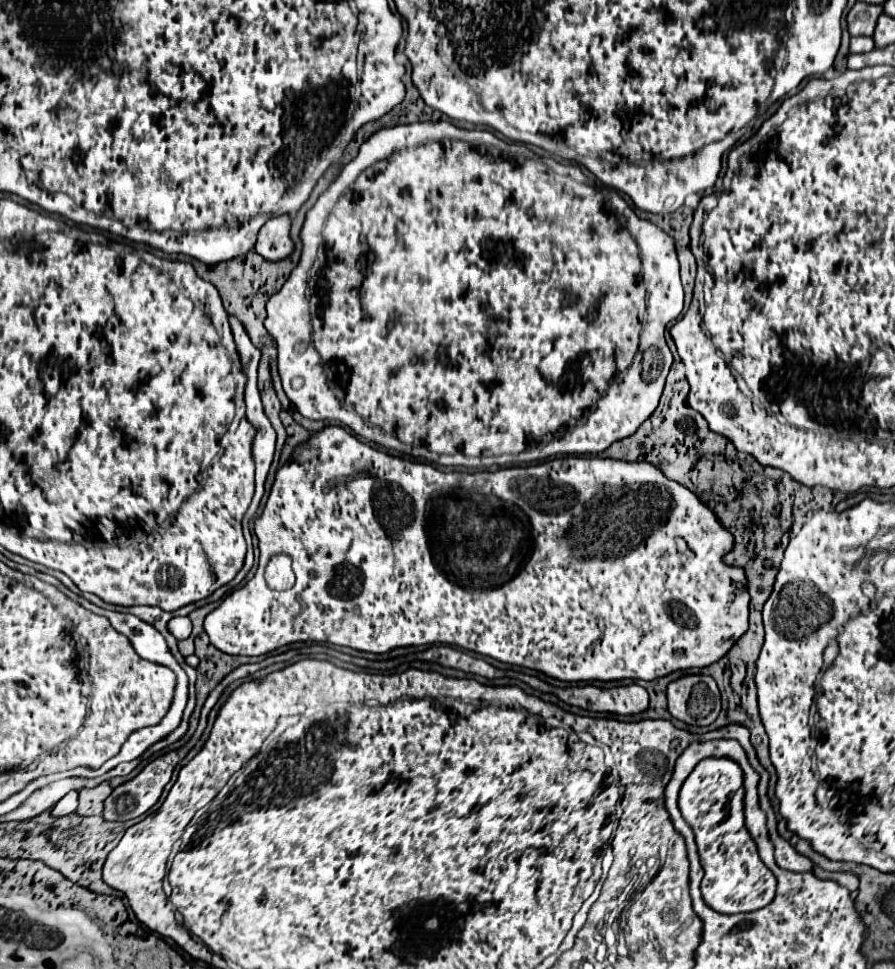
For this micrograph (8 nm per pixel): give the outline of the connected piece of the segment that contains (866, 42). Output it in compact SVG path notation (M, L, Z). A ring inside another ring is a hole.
M851 37L851 53L867 53L873 49L873 37Z

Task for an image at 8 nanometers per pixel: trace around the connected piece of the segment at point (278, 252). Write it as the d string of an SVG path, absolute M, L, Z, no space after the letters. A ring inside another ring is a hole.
M279 215L271 217L259 231L255 251L267 261L285 259L293 251L295 243L291 239L291 217Z

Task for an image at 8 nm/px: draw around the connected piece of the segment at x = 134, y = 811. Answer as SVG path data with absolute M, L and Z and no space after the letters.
M185 745L179 747L179 749L175 749L175 751L163 753L163 755L155 757L153 761L149 761L149 763L141 769L141 773L137 773L133 779L129 779L127 783L117 785L117 787L111 791L111 795L105 799L105 803L103 803L103 805L105 805L103 817L105 817L107 821L129 821L129 819L135 819L135 817L143 815L145 811L149 811L149 809L157 803L157 799L159 799L163 787L169 783L171 773L173 773L173 767L175 767L185 755L187 755L187 747L185 747Z

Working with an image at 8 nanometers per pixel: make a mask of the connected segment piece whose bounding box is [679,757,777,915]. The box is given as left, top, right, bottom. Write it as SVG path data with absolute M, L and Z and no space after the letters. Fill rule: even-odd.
M711 757L699 761L679 791L679 809L695 833L701 867L705 877L701 893L705 903L719 913L757 911L775 897L775 875L765 867L749 837L743 817L743 771L729 757Z

